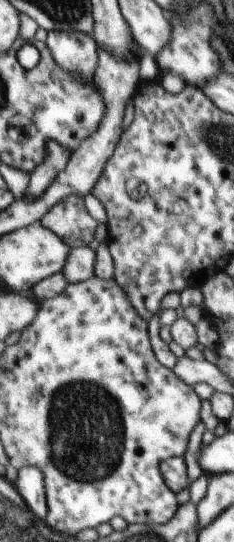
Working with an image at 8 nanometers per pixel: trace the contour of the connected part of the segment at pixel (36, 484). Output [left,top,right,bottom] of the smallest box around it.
[17,466,48,519]

